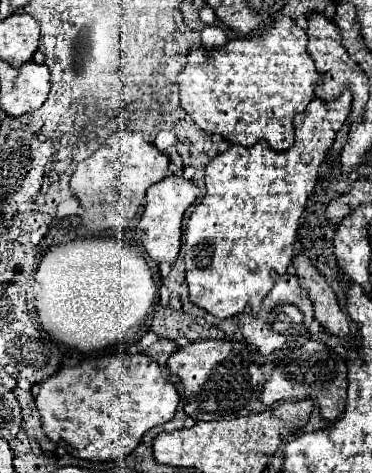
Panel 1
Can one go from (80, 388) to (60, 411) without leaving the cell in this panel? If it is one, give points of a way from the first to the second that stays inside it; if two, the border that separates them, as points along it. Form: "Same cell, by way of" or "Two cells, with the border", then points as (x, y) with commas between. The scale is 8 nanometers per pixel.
Same cell, by way of (58, 400)

